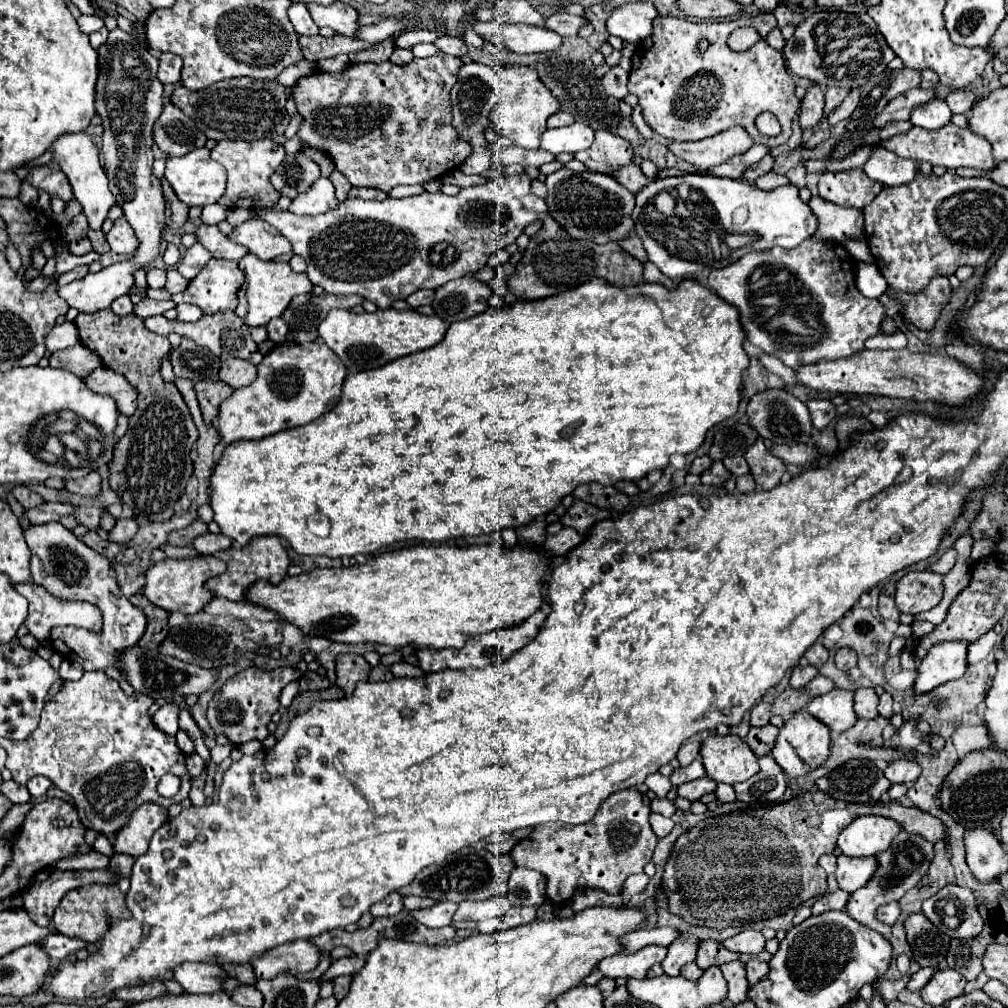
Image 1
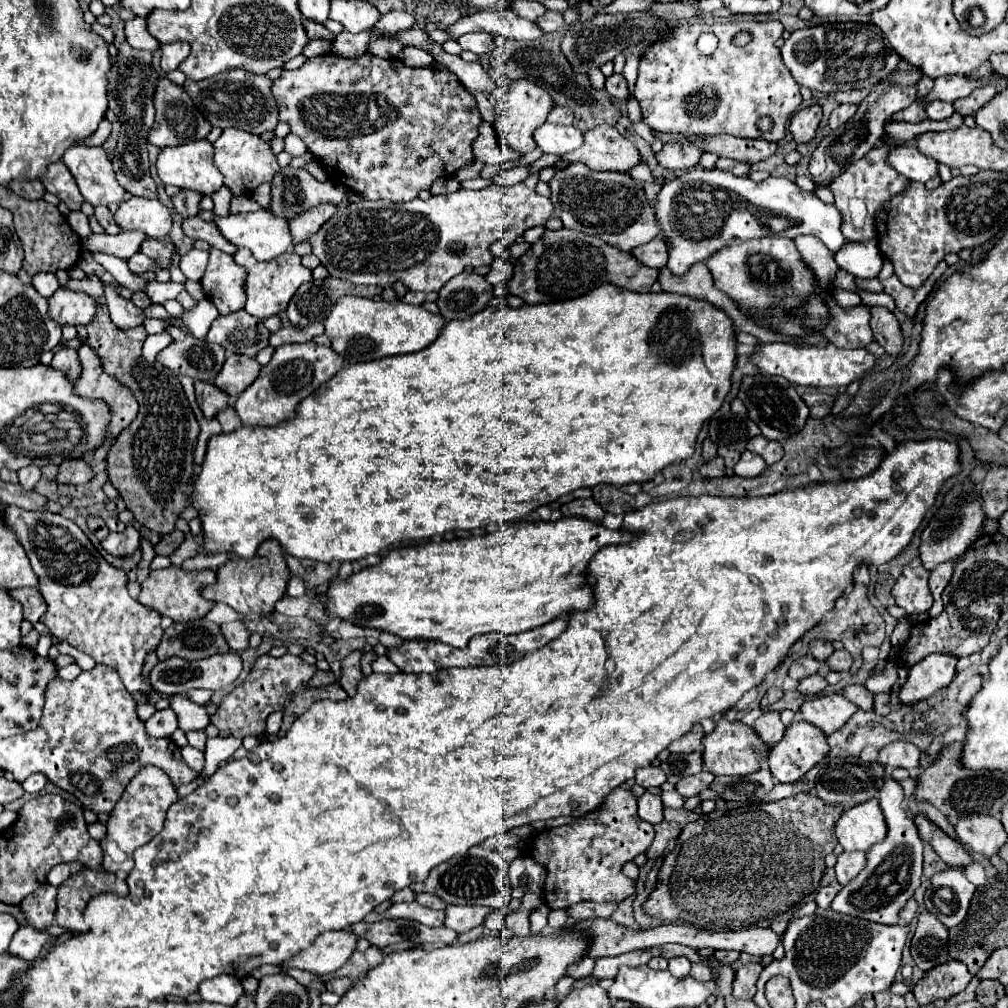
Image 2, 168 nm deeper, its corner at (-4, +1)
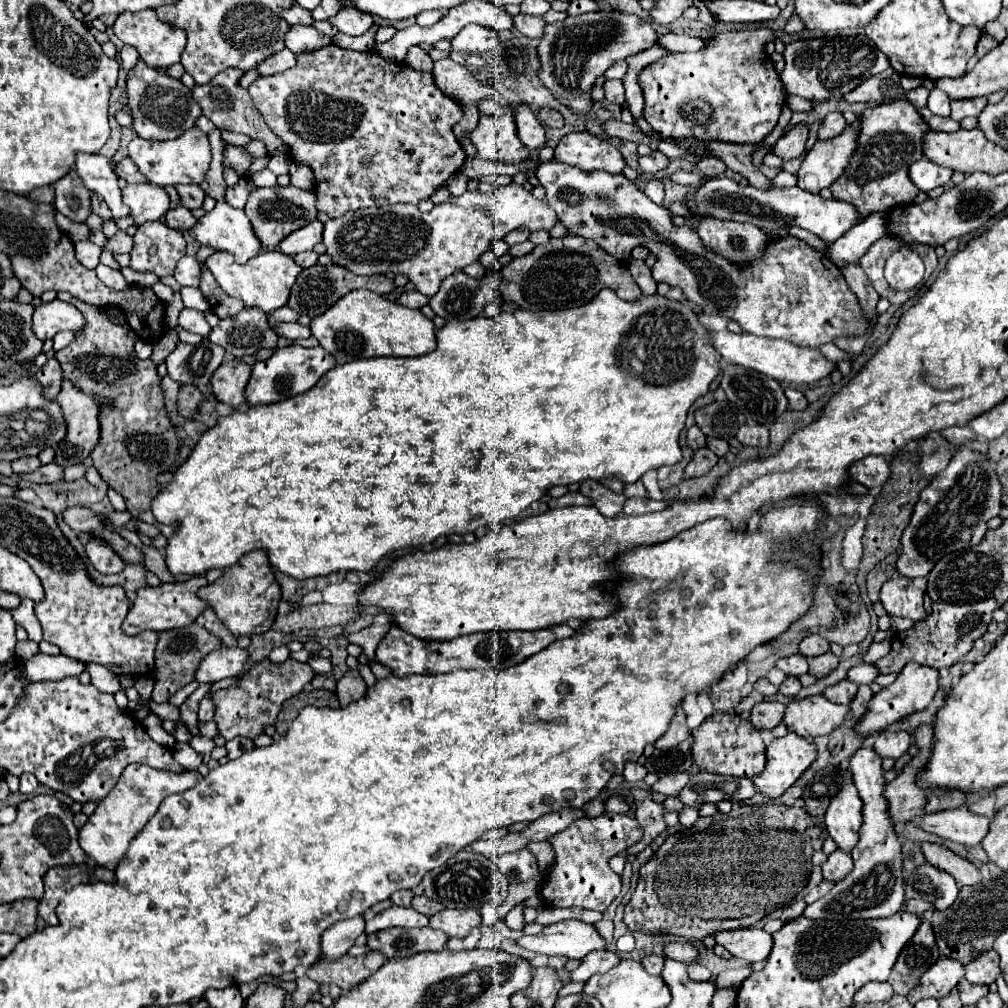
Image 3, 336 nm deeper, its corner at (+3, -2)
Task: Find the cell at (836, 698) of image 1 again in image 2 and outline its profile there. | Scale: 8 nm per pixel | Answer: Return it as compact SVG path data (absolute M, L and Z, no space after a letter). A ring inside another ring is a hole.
M841 693L813 697L801 705L803 719L817 725L827 735L841 729L855 711L857 707L849 699L845 699Z

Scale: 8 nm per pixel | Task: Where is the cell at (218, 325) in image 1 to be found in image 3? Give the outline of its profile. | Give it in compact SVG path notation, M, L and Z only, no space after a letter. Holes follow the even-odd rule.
M244 308L236 316L220 320L220 324L216 328L212 328L208 338L210 338L210 342L222 346L234 358L242 358L246 354L256 354L260 348L276 348L276 342L278 342L278 334L268 326L268 316L260 308Z

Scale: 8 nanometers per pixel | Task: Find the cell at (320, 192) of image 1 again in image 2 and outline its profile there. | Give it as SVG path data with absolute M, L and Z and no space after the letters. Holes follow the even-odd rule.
M325 203L325 205L317 205L313 209L307 209L305 213L293 217L293 221L289 221L291 227L291 235L293 235L293 243L301 243L307 241L309 235L313 235L315 231L319 231L319 227L337 211L337 205L333 203Z

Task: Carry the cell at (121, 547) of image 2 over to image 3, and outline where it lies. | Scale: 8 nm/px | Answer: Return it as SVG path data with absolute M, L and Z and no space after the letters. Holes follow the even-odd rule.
M90 540L86 546L86 558L90 560L90 564L100 572L100 574L118 574L124 568L124 562L120 560L120 556L116 556L116 552L112 548L108 548L108 544L104 544L102 540Z

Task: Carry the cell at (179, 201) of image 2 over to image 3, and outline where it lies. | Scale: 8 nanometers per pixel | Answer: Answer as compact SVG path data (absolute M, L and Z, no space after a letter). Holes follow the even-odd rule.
M178 184L176 186L180 198L182 198L182 204L188 208L188 210L194 210L194 208L200 208L202 202L204 202L204 190L198 186L198 184Z

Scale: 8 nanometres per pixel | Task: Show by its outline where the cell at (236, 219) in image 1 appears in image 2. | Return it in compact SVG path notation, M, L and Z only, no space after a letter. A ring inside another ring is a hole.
M239 195L231 199L231 213L249 213L249 211L257 211L259 203L251 197L251 195Z

